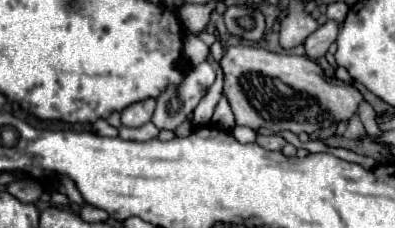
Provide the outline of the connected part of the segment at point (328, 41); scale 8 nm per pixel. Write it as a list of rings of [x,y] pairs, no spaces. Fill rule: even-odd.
[[[329,20],[327,24],[323,24],[321,28],[317,28],[305,42],[305,50],[307,50],[307,56],[317,60],[321,56],[327,54],[329,46],[337,40],[339,36],[339,22],[333,22]]]

